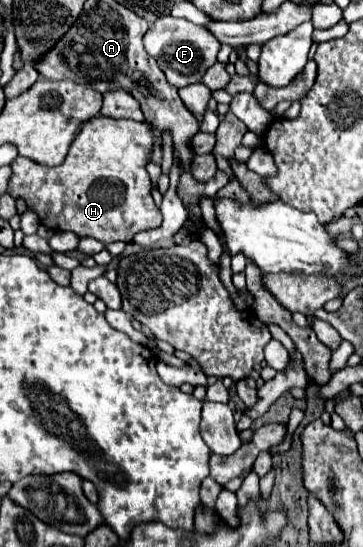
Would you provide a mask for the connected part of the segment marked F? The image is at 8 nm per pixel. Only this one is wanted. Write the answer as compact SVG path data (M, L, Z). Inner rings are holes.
M159 17L149 25L149 31L143 37L147 53L157 61L159 69L165 73L167 81L175 87L199 83L205 75L205 71L215 65L217 61L217 51L221 43L207 33L205 27L193 25L185 19L175 19L175 17Z

